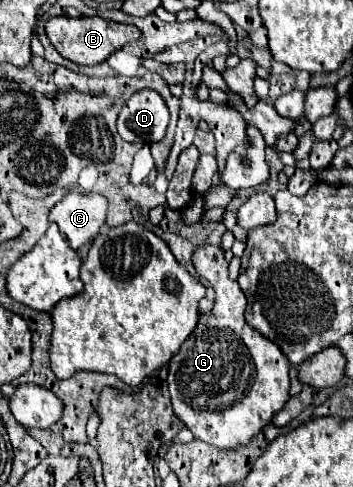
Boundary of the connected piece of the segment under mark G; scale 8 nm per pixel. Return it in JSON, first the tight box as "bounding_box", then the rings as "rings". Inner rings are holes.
{"bounding_box":[169,247,289,449],"rings":[[[197,247],[191,261],[197,275],[213,285],[217,297],[211,313],[199,317],[195,331],[169,361],[171,403],[197,439],[217,449],[233,449],[251,443],[289,401],[289,359],[271,339],[245,323],[247,299],[239,283],[229,279],[223,247]]]}

